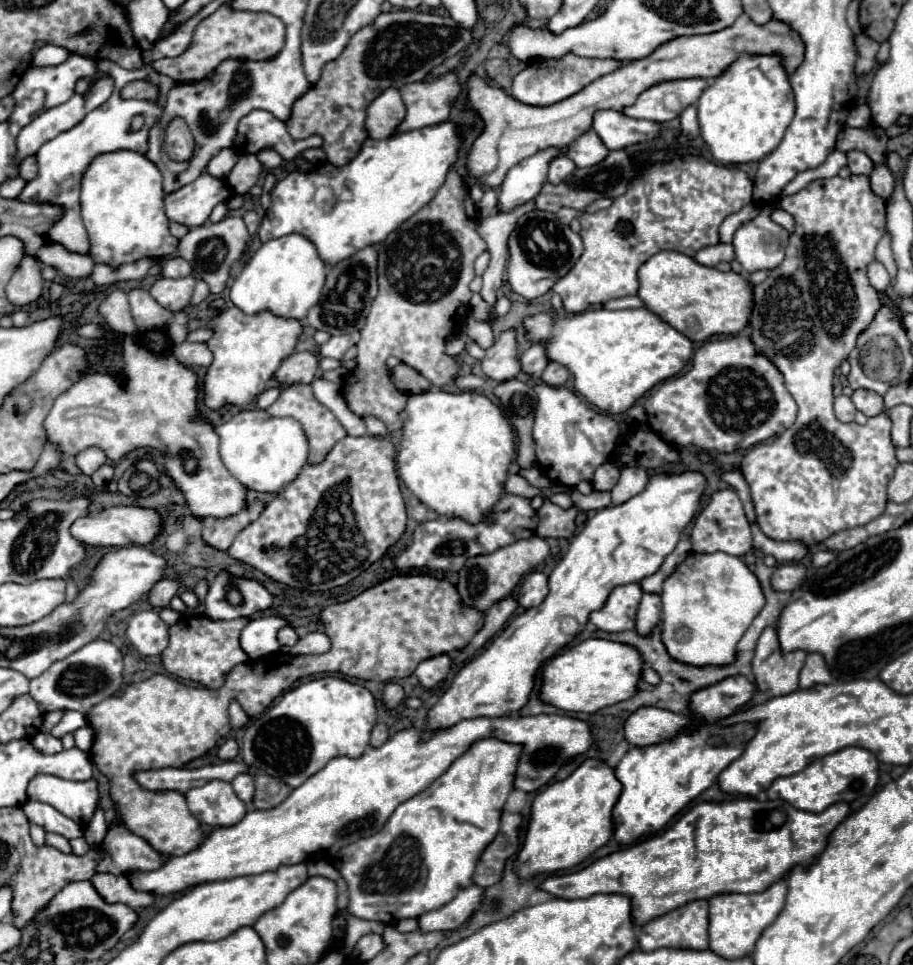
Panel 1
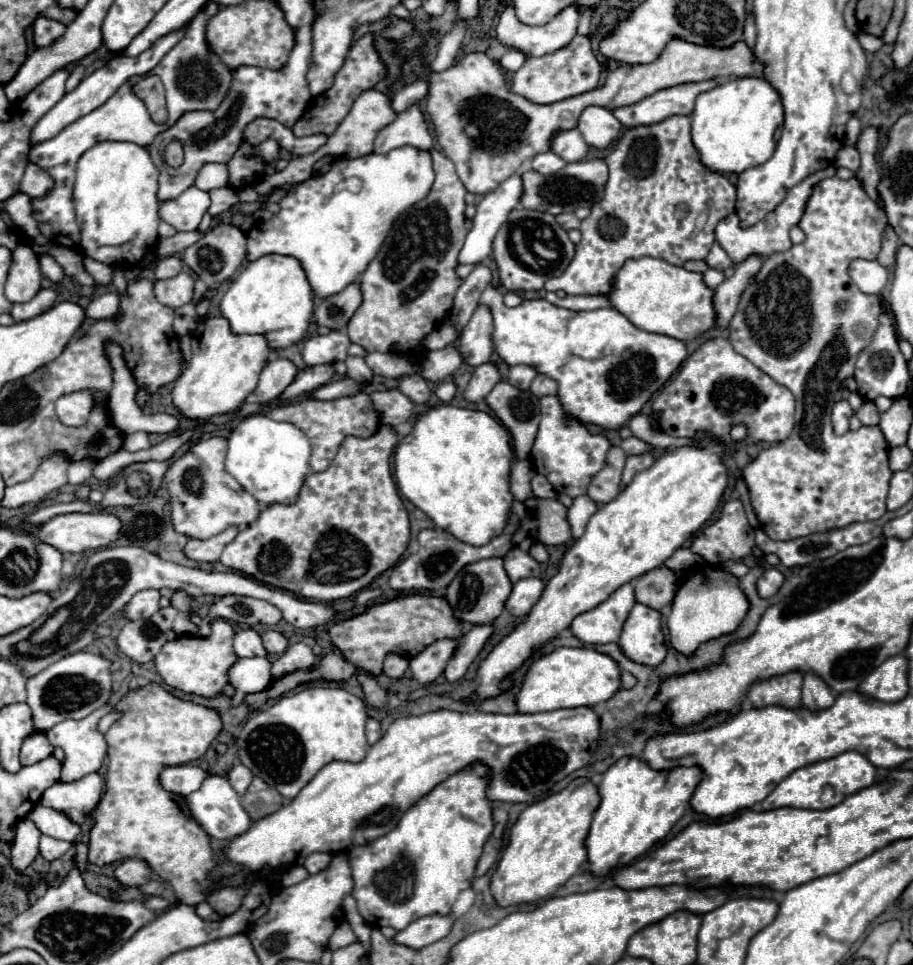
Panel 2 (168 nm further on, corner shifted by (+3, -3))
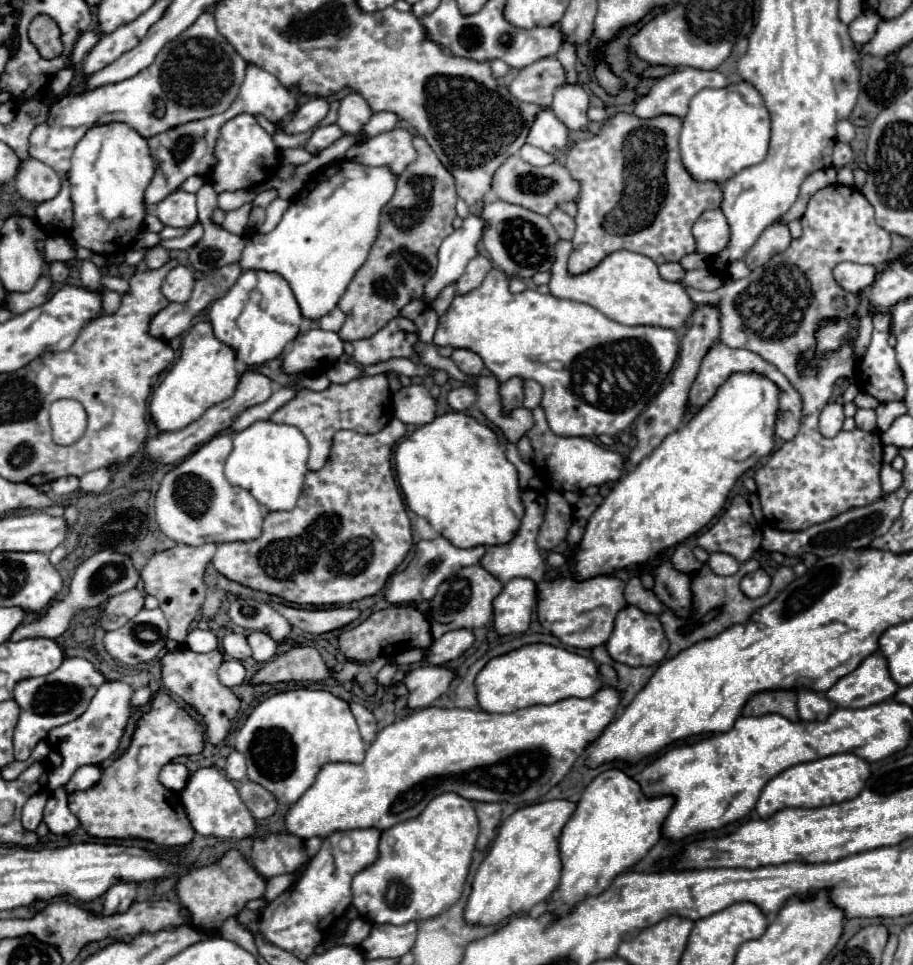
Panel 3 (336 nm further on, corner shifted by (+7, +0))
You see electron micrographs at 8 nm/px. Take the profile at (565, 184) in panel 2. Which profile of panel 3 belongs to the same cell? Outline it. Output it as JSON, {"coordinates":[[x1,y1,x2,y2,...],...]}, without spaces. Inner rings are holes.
{"coordinates":[[510,156,494,174,492,182,494,194,510,204,518,204,532,212,548,216,562,202,576,202,580,194,580,182,576,182,564,164,548,164,544,168,536,168,524,162,520,156]]}

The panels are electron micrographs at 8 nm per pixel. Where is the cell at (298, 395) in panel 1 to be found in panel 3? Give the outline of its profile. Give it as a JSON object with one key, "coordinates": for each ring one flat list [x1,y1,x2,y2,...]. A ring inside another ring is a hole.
{"coordinates":[[384,374,378,376,366,376,366,378,356,378,346,384,330,384,322,392,306,390,302,388,294,400,284,404,280,410,272,414,272,422,278,424,290,424,302,430,306,440,310,442,310,458,308,458,308,468,310,470,320,470,330,454,332,446,332,436,342,430,342,428,354,428,358,434,374,434,382,430,392,414,390,414,390,404,392,404,392,392,388,386,388,378]]}

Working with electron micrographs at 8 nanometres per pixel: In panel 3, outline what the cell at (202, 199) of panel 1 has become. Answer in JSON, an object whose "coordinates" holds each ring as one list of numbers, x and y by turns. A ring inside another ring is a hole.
{"coordinates":[[176,190,170,196,166,196,162,202,158,202,154,212,162,220,164,226,188,228,188,226,198,222,198,218,196,218,196,194]]}

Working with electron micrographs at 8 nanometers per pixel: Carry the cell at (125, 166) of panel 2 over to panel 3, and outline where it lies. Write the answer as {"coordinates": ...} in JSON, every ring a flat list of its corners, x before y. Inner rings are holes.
{"coordinates":[[102,124,90,128,78,142,72,154,72,168,68,172,74,204,72,240,78,246,102,256,122,252,126,246,136,242,136,234,140,232,146,218,144,190,152,180,152,174,154,160,150,156,148,142,136,130,126,124],[92,214,100,216,102,220,102,224,98,224,98,234]]}

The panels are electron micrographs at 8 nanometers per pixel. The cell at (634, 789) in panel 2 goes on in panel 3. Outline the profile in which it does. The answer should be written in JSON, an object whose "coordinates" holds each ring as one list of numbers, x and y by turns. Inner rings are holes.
{"coordinates":[[610,768,598,774,582,792,574,816,562,830,562,880,548,910,564,916,578,900,604,892,618,874,642,860,662,838,662,822,672,806,672,796,646,796,640,784,620,768]]}

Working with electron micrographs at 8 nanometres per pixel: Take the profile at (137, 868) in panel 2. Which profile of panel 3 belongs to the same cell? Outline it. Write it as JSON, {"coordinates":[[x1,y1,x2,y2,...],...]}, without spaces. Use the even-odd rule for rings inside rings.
{"coordinates":[[116,882,116,886,110,886,106,892,104,902,104,914,116,914,128,910,128,906,134,902,138,892,138,886,134,882]]}

